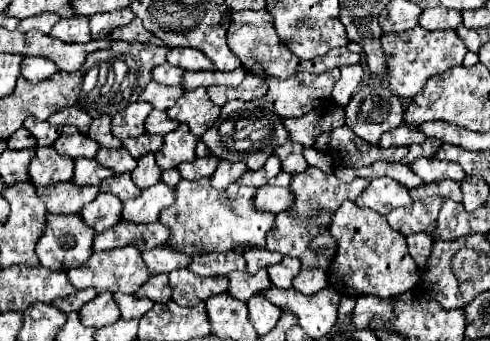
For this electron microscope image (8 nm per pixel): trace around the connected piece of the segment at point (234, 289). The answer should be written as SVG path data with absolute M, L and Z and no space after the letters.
M265 269L257 271L255 275L249 273L231 273L229 275L229 295L241 299L241 301L249 301L251 295L255 295L257 291L269 289L271 281Z

